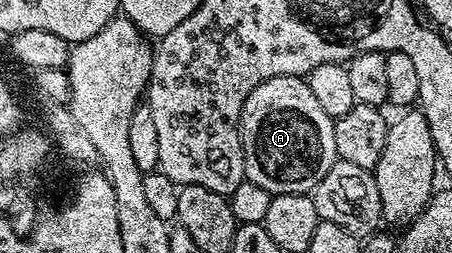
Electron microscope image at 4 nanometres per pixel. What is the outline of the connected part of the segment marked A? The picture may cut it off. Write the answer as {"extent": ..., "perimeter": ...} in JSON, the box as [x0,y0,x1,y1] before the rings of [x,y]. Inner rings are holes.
{"extent":[240,74,339,196],"perimeter":[[[296,74],[264,80],[246,97],[242,105],[240,137],[246,169],[245,181],[260,184],[260,188],[264,188],[272,196],[310,194],[316,188],[316,184],[320,184],[320,180],[328,176],[328,168],[332,168],[332,164],[339,161],[336,152],[334,119],[328,116],[328,112],[324,112],[324,108],[320,108],[309,81]]]}

